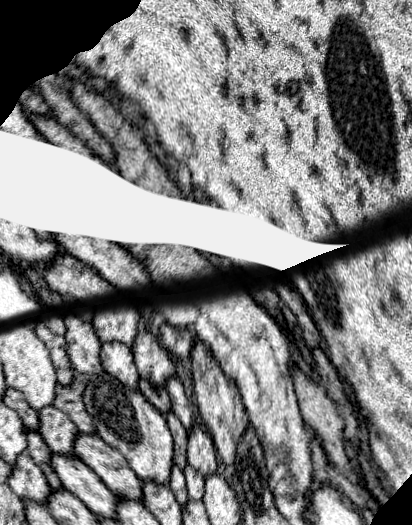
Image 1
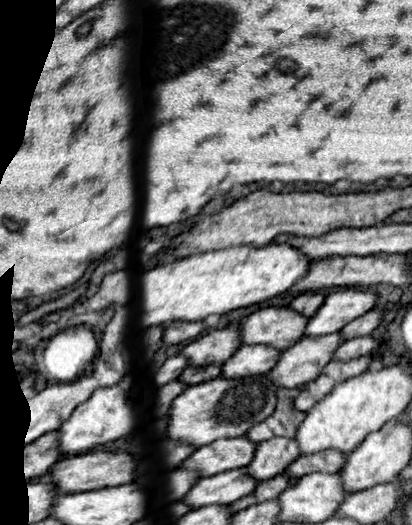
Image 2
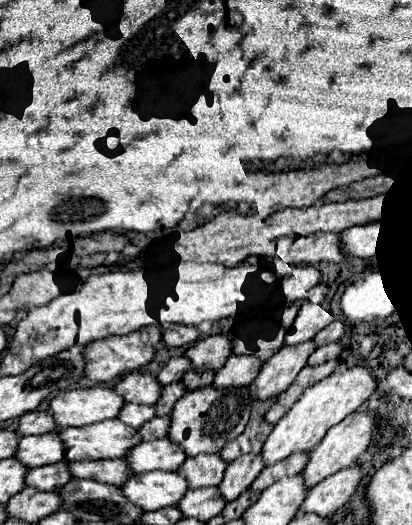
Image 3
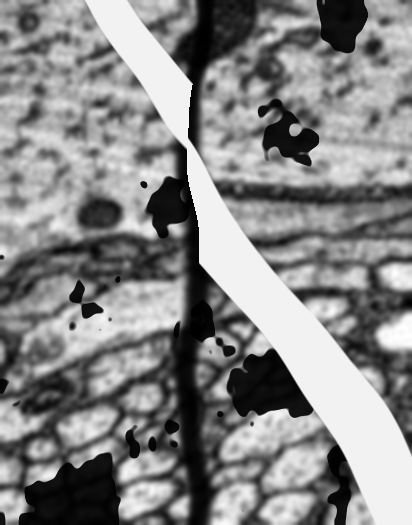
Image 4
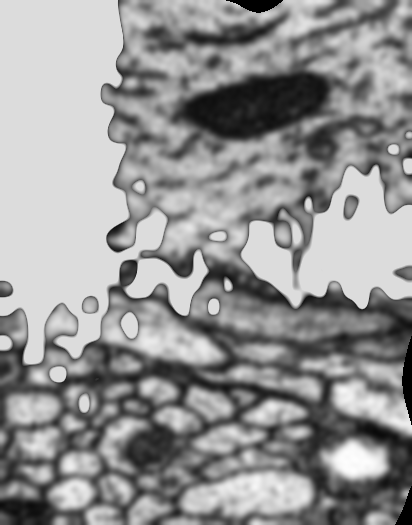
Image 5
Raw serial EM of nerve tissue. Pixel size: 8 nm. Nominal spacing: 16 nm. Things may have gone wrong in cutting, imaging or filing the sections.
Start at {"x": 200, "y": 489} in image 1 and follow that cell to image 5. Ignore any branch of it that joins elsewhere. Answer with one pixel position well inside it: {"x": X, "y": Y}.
{"x": 71, "y": 423}

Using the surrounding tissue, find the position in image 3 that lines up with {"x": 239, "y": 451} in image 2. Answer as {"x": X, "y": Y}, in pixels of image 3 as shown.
{"x": 212, "y": 470}

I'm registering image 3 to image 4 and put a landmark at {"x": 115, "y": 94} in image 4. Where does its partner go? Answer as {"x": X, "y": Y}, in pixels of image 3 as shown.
{"x": 84, "y": 88}

